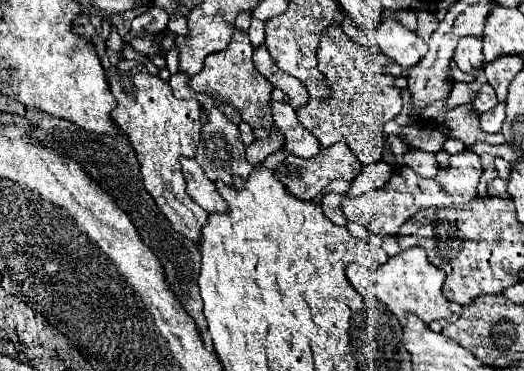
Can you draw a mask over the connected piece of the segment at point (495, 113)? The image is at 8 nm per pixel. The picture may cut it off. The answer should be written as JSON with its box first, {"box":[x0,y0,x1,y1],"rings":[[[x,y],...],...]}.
{"box":[479,103,505,133],"rings":[[[497,103],[491,111],[485,111],[479,117],[481,117],[481,127],[487,129],[489,133],[501,131],[501,123],[505,119],[505,103]]]}

